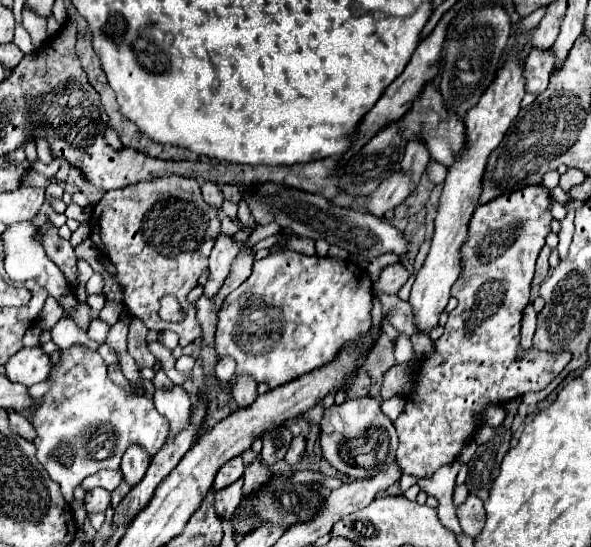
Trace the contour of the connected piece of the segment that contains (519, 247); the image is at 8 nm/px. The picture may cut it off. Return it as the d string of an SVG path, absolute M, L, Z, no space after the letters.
M527 186L519 192L503 194L473 212L469 220L469 236L459 252L461 274L455 282L455 288L451 288L451 296L457 298L459 304L449 314L443 336L433 342L433 352L419 362L413 374L413 390L405 394L405 408L393 422L399 436L397 464L403 474L411 474L415 478L431 478L441 466L455 462L463 446L473 442L477 428L481 426L481 416L487 408L505 406L507 402L527 392L543 390L561 374L561 370L571 360L569 350L552 352L534 348L523 352L523 358L517 360L521 348L521 312L529 304L535 260L545 244L545 236L551 232L553 216L549 214L549 204L551 198L547 188Z

